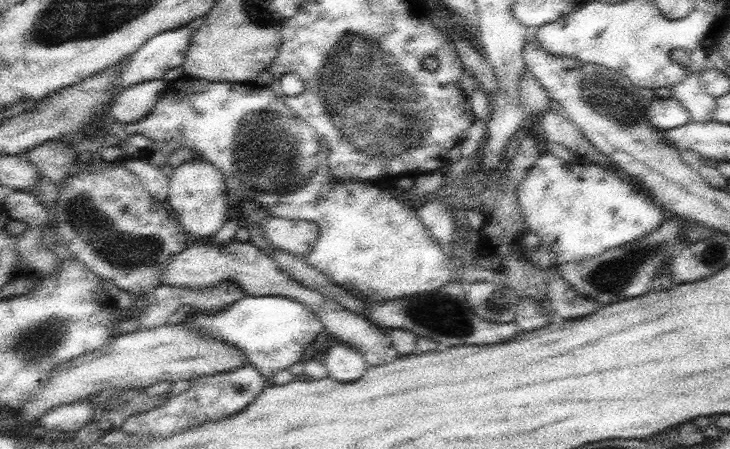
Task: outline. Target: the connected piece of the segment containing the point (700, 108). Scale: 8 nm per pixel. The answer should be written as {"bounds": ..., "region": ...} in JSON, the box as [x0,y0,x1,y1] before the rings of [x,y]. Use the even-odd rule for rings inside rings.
{"bounds":[672,64,714,123],"region":[[[705,64],[702,70],[691,74],[676,86],[673,86],[672,97],[678,99],[683,107],[688,110],[691,122],[706,123],[712,121],[714,97],[706,90],[701,79],[706,66],[708,64]]]}

